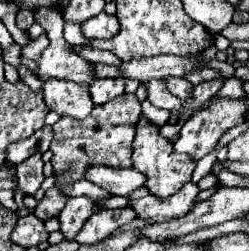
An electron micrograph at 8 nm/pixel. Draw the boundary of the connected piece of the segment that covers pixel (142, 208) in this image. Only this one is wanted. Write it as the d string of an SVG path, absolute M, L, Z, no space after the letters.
M188 183L168 199L158 199L154 195L146 195L142 199L130 199L130 207L136 211L136 217L144 221L180 219L186 213L190 213L190 209L198 199L198 193L200 193L198 185Z

